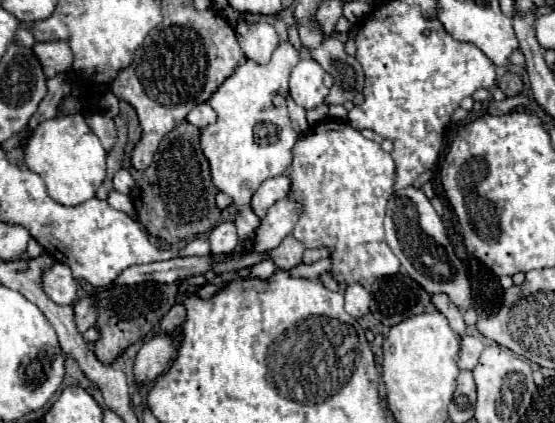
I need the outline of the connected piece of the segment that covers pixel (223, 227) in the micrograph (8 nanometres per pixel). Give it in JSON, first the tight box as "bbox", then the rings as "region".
{"bbox":[209,222,237,256],"region":[[[220,222],[209,235],[211,252],[215,256],[229,254],[237,246],[237,230],[233,222]]]}

